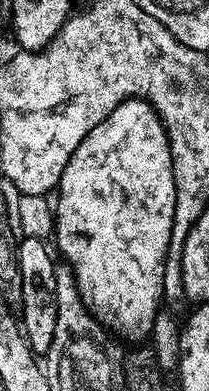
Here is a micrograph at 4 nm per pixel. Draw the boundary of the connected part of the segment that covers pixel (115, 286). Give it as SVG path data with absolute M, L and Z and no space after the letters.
M144 98L127 99L115 108L115 112L111 112L111 116L107 116L107 120L103 120L98 126L91 128L91 132L87 132L87 136L83 136L83 144L79 144L79 148L75 148L75 152L61 177L61 184L55 191L55 241L57 240L57 246L61 249L62 256L66 258L62 259L73 271L73 278L77 282L77 291L85 307L93 313L94 318L106 330L112 332L118 339L126 338L129 342L137 342L140 338L148 339L152 335L153 321L163 306L163 295L165 293L163 272L165 271L165 257L171 244L176 195L177 189L175 188L169 137L165 131L165 125L161 123L161 118L153 109L153 105L145 101Z

